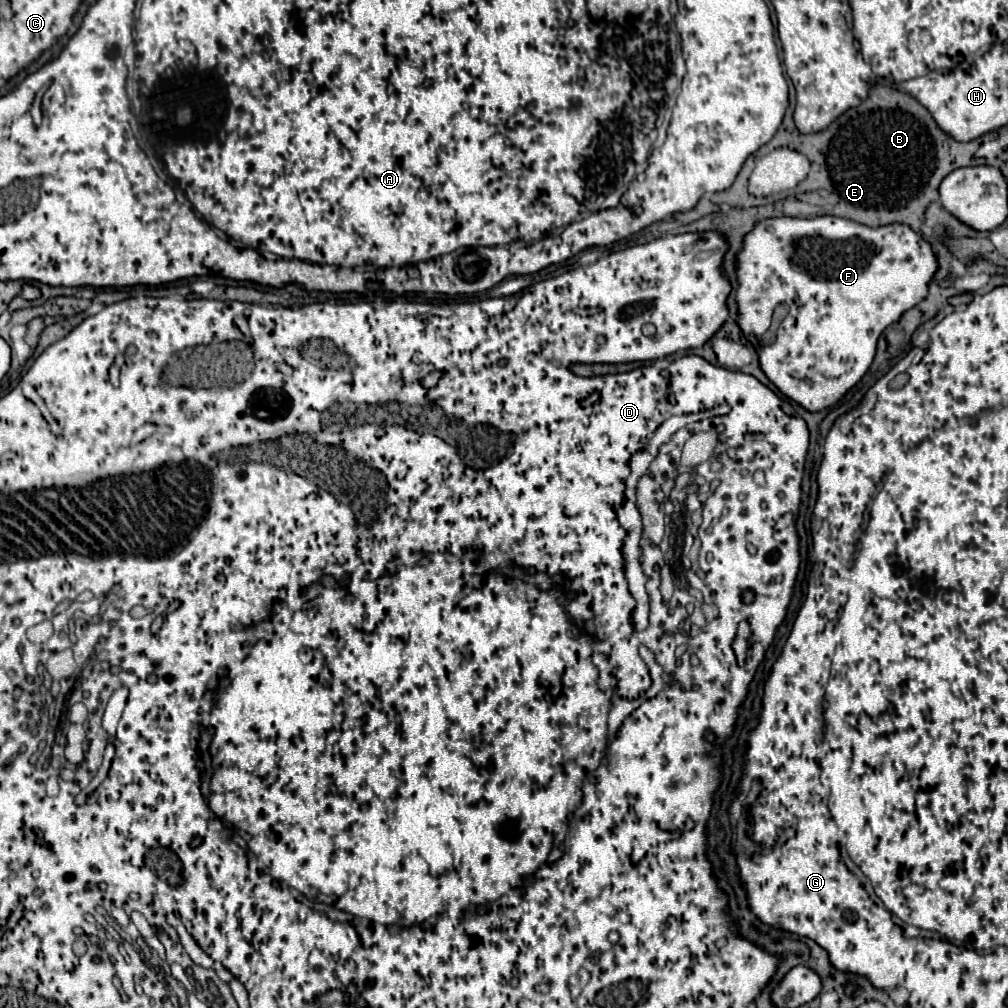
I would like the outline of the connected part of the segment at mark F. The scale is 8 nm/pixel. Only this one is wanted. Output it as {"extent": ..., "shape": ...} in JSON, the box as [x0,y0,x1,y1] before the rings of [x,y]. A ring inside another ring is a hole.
{"extent":[736,216,938,412],"shape":[[[780,216],[758,220],[744,236],[742,248],[736,254],[736,322],[756,348],[760,368],[768,380],[790,400],[810,412],[818,412],[838,402],[866,374],[876,354],[878,336],[886,326],[896,322],[902,312],[926,298],[928,282],[936,268],[938,262],[930,244],[904,224],[864,228],[864,224],[836,216]],[[778,304],[788,304],[790,312],[780,322],[774,340],[766,340]]]}

